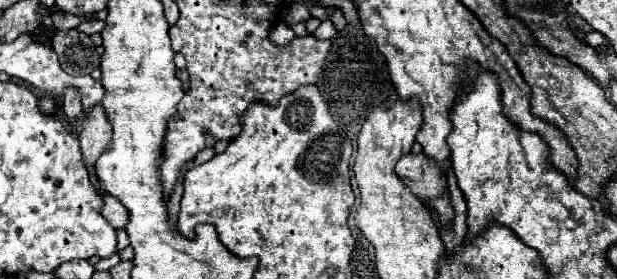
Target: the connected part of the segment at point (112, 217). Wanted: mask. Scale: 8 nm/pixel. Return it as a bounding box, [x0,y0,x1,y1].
[97,182,129,230]

